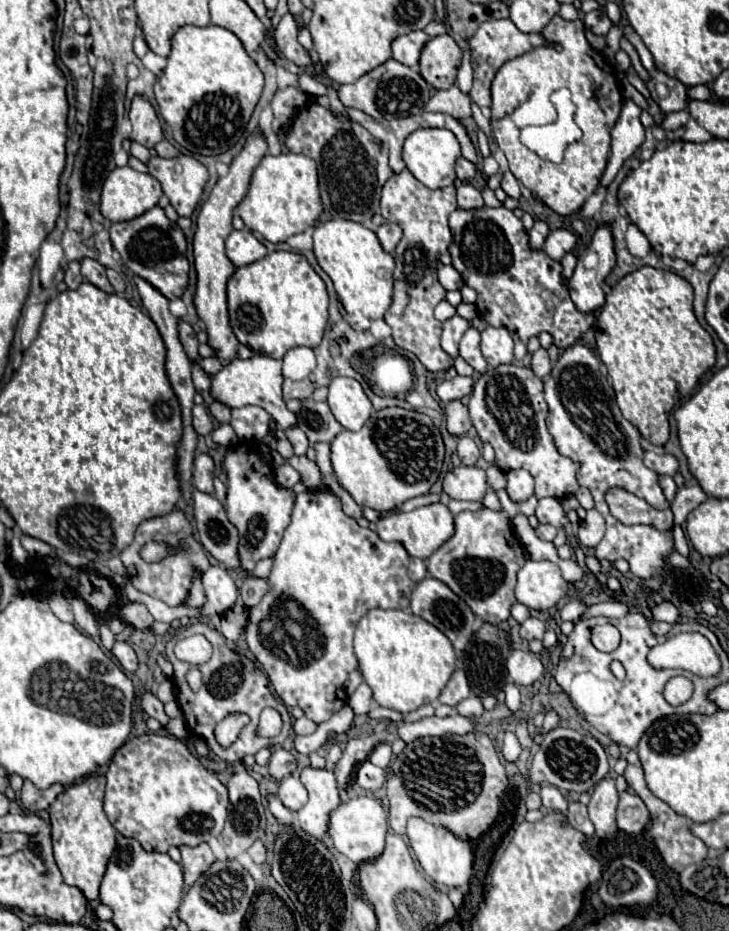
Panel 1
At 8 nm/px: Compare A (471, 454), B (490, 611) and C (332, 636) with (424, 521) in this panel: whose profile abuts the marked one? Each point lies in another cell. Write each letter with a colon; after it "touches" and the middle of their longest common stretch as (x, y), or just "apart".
A: apart
B: touches (446, 540)
C: touches (393, 542)

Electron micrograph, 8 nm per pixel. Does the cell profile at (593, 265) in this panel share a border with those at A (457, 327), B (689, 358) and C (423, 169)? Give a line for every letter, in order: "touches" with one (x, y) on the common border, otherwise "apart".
A: apart
B: touches (602, 304)
C: apart

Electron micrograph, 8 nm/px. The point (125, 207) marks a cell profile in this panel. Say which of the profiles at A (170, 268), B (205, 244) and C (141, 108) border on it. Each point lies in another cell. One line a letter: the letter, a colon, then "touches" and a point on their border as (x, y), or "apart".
A: touches (136, 216)
B: apart
C: apart

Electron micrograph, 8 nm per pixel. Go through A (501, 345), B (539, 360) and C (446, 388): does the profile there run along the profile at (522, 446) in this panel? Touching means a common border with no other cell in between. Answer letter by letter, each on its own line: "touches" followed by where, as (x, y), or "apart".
A: touches (501, 364)
B: touches (535, 374)
C: touches (472, 387)

